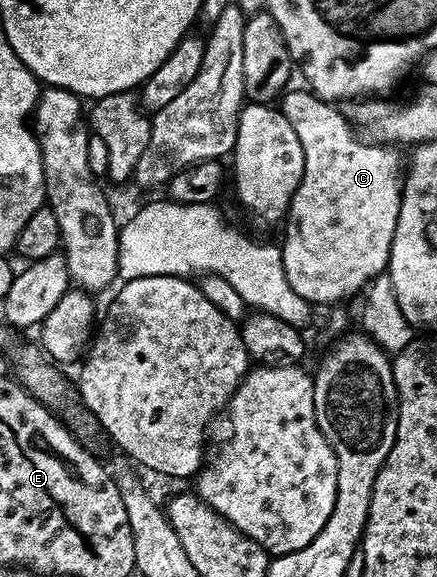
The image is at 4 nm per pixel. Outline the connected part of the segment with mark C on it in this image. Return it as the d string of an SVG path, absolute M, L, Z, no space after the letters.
M300 87L301 89L294 88L284 91L281 97L281 111L285 114L285 118L289 118L289 122L295 125L295 129L300 132L301 146L305 150L305 170L301 174L301 186L297 186L285 217L287 233L284 234L283 240L281 239L285 278L289 278L289 286L293 286L293 290L297 290L297 294L301 294L301 298L308 300L311 305L327 304L326 306L339 306L347 302L343 300L357 295L367 283L370 285L372 281L384 275L387 271L387 263L391 257L391 247L393 246L393 234L397 230L397 218L401 214L404 173L401 171L401 160L399 164L399 156L394 152L396 150L394 147L368 143L367 140L359 136L358 138L355 137L355 134L357 134L356 129L339 112L338 107L334 103L322 100L310 90L304 90L302 87Z

